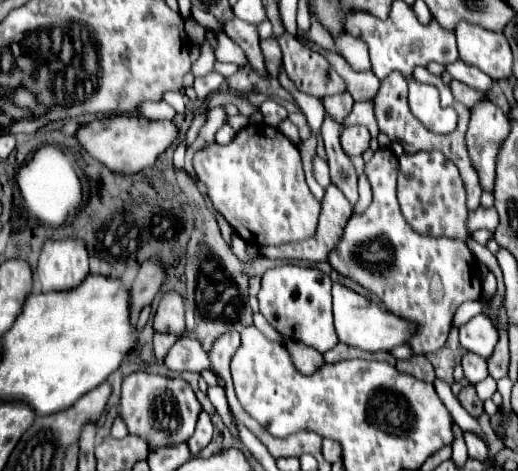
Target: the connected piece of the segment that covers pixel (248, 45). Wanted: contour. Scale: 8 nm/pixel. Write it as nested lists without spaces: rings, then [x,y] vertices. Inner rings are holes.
[[[231,18],[223,24],[223,32],[243,48],[247,60],[249,60],[249,66],[259,74],[259,76],[267,76],[267,70],[265,70],[265,64],[263,64],[263,54],[261,54],[261,48],[259,48],[259,36],[257,36],[257,28],[249,22],[243,22],[239,18]]]

